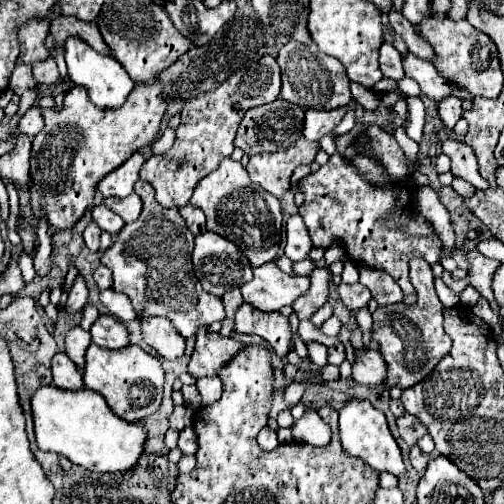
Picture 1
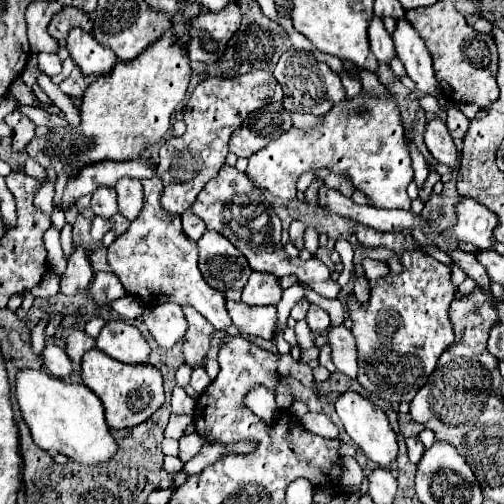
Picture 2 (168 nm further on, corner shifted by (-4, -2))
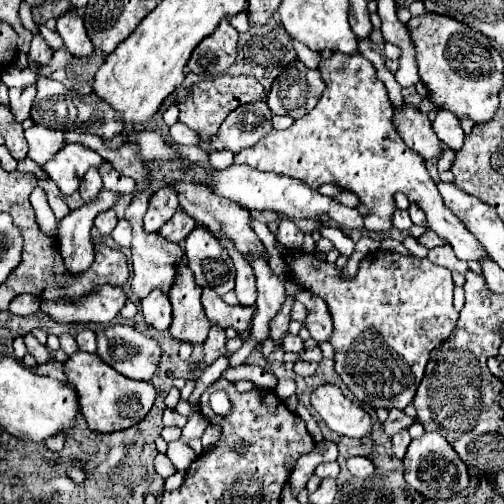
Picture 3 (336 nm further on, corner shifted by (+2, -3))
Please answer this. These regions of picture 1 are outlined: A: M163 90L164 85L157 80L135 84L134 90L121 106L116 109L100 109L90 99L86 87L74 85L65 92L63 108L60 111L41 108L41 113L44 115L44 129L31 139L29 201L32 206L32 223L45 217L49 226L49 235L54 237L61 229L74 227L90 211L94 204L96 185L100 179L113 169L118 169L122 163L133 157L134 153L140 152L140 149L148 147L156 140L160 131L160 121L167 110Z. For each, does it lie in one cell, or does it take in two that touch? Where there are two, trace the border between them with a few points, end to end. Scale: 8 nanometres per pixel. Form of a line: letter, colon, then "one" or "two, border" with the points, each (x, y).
A: one

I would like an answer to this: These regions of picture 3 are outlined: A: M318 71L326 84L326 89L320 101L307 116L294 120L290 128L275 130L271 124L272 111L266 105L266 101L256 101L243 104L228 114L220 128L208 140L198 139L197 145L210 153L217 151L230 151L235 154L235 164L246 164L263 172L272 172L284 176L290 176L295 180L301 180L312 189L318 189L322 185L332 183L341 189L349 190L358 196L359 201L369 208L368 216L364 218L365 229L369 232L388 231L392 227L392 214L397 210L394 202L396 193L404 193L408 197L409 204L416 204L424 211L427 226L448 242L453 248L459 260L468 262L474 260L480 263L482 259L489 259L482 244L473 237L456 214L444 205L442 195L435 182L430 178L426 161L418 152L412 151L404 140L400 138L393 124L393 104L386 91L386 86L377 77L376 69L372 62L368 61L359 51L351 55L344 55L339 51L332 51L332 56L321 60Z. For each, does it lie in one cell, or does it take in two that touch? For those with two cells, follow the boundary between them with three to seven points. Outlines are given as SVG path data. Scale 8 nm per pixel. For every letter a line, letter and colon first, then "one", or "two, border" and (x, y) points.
A: two, border (273, 129), (250, 147), (244, 147), (235, 154)

